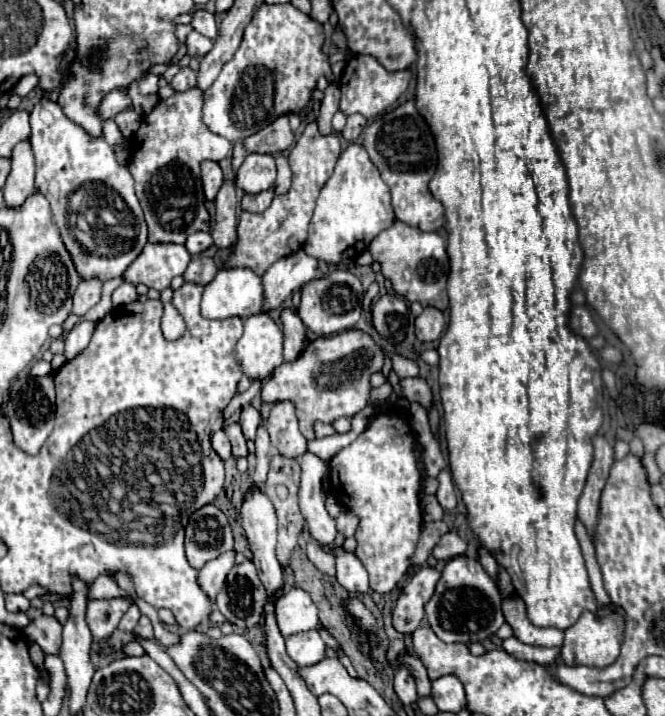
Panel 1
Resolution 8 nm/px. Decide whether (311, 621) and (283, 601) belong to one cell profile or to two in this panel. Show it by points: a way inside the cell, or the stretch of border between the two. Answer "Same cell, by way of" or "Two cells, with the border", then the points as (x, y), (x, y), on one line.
Same cell, by way of (296, 612)

